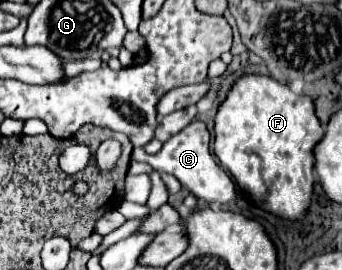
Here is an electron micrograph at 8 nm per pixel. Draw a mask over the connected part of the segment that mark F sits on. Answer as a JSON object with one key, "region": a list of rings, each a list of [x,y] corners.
{"region":[[[242,75],[230,87],[226,99],[220,103],[214,117],[214,153],[224,169],[230,171],[236,185],[248,193],[266,211],[286,217],[300,219],[308,209],[308,199],[312,197],[314,185],[314,145],[322,139],[324,131],[314,111],[314,101],[308,95],[294,93],[286,83],[274,81],[268,75]]]}

